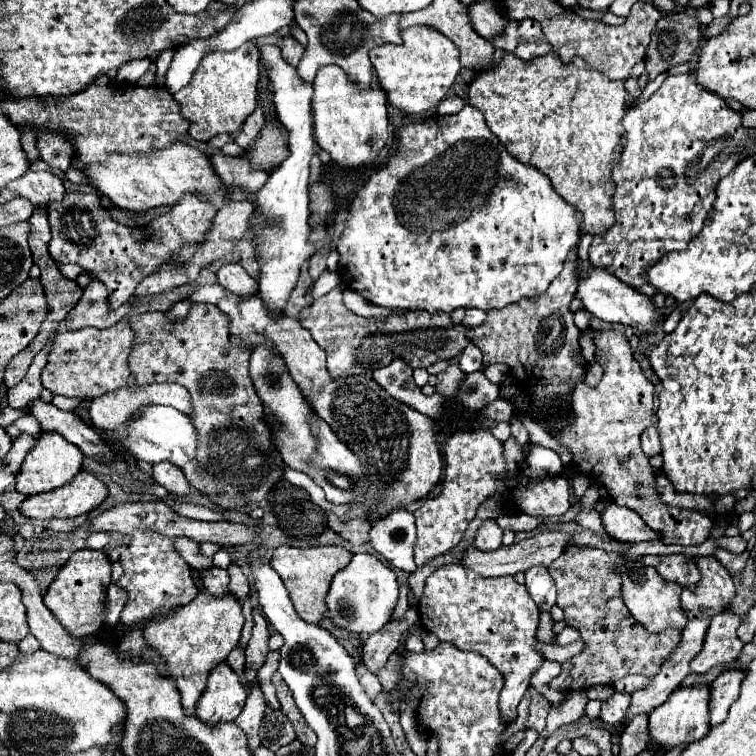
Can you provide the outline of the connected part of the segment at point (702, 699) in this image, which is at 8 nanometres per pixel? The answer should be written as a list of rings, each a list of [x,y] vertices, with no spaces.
[[[694,685],[694,687],[678,687],[666,703],[656,707],[650,713],[650,739],[662,747],[666,753],[674,747],[692,745],[698,739],[702,739],[710,727],[708,727],[708,685]]]

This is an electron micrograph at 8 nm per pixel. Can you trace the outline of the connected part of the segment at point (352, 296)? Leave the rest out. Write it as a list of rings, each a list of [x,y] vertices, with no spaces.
[[[346,289],[346,293],[344,293],[344,303],[346,303],[348,309],[352,309],[354,313],[358,313],[358,315],[362,315],[362,317],[364,317],[364,315],[366,315],[366,317],[370,317],[370,315],[386,317],[386,315],[392,313],[390,309],[384,309],[384,307],[378,307],[378,305],[368,303],[362,295],[358,295],[358,293],[352,291],[352,289]]]

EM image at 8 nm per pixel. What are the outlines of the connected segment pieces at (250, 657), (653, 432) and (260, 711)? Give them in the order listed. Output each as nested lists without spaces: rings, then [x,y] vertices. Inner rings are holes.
[[[254,609],[254,629],[252,629],[252,639],[246,647],[246,669],[250,669],[246,673],[246,679],[248,683],[252,683],[256,679],[256,671],[262,667],[264,659],[266,659],[266,653],[270,651],[268,649],[268,637],[270,637],[270,631],[268,631],[268,621],[266,617],[262,615],[260,609]]]
[[[650,425],[644,433],[642,433],[642,449],[648,457],[654,457],[654,455],[660,455],[660,433],[658,433],[658,427],[656,425]]]
[[[252,689],[250,695],[248,695],[248,699],[246,699],[246,705],[244,705],[242,713],[234,721],[246,733],[250,753],[254,753],[260,747],[258,727],[260,727],[260,721],[264,717],[264,709],[266,709],[266,701],[264,701],[262,693],[258,689]]]

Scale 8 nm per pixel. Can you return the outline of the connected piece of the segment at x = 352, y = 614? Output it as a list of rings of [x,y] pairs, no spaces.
[[[356,553],[352,561],[334,575],[326,603],[334,625],[350,633],[376,633],[390,619],[398,601],[396,573],[370,553]]]

